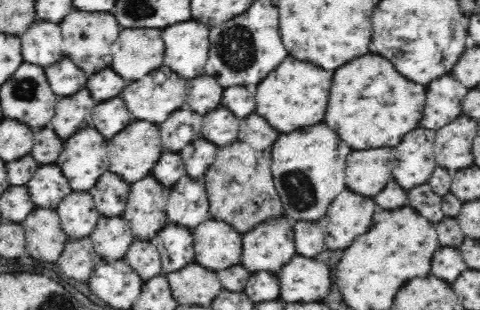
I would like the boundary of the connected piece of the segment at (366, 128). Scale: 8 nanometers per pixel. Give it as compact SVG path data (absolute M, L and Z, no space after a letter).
M365 54L341 66L333 76L325 122L353 150L397 146L401 138L419 126L427 88L403 78L387 58Z

